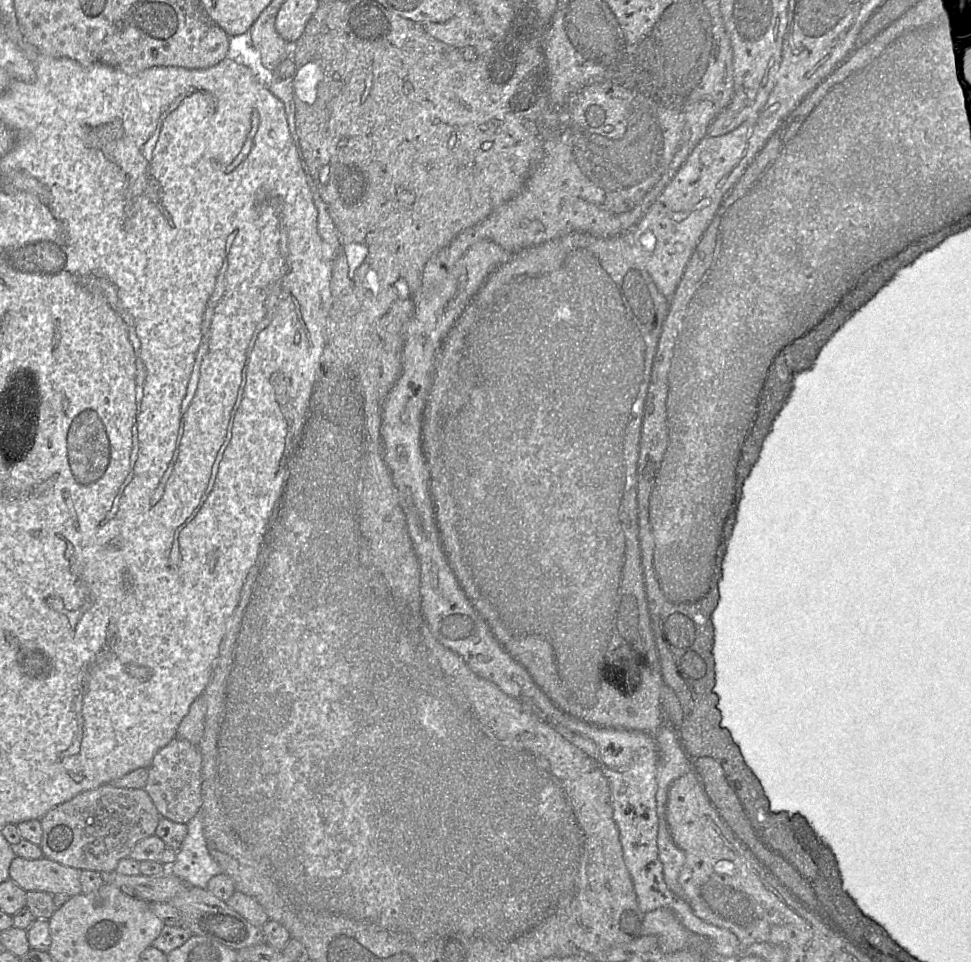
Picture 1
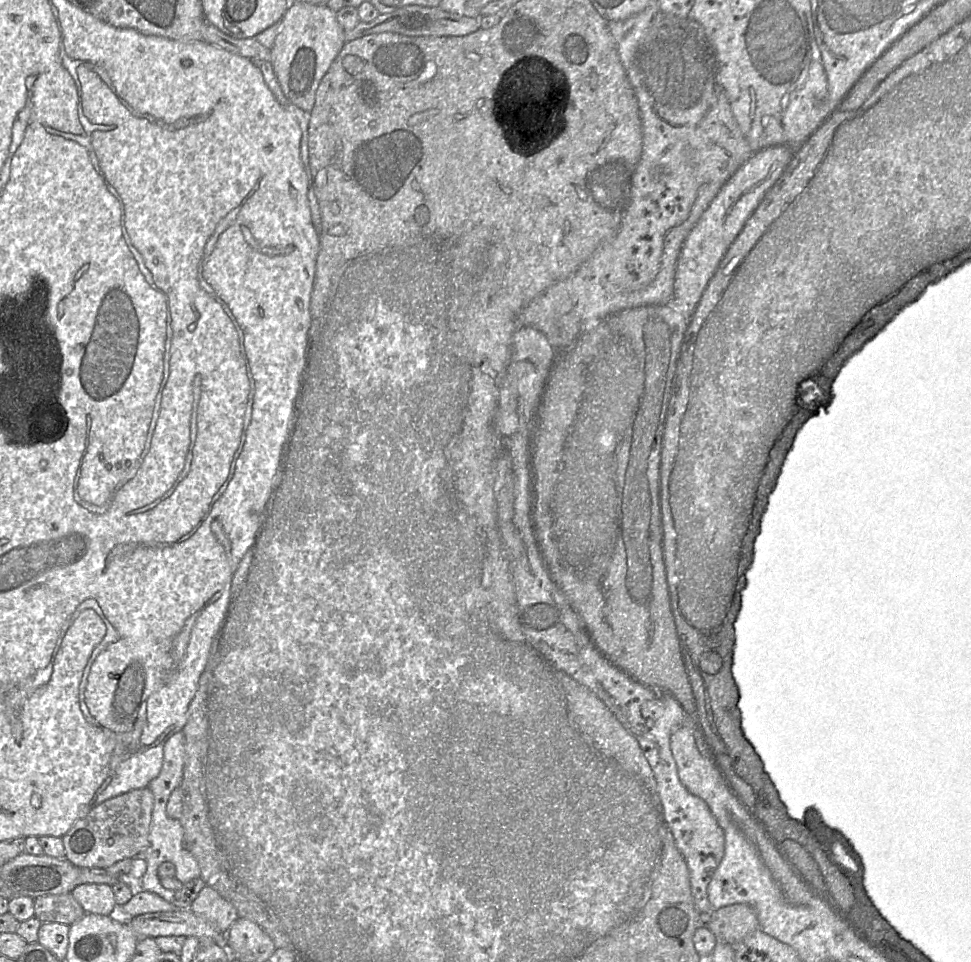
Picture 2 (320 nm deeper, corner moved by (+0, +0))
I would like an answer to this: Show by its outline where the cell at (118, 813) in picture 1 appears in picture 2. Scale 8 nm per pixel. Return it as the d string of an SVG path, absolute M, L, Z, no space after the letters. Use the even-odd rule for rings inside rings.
M145 787L115 796L95 806L62 837L65 858L79 868L107 869L120 860L141 856L148 846L153 801L151 790Z

